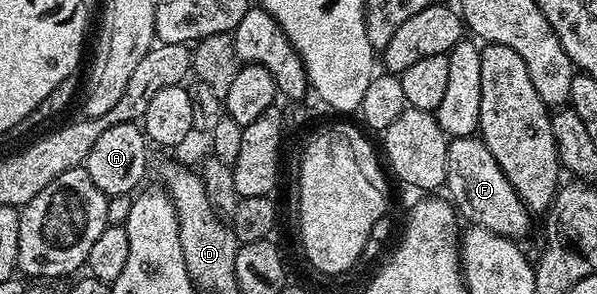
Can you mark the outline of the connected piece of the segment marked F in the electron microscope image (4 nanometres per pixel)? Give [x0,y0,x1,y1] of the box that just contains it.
[445,135,532,240]

